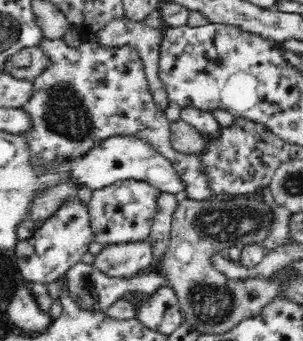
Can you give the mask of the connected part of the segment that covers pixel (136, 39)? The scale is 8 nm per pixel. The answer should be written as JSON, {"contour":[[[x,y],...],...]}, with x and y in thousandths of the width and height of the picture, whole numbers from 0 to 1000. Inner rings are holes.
{"contour":[[[419,47],[366,56],[343,85],[314,100],[314,123],[353,138],[429,132],[455,150],[475,185],[475,211],[488,232],[492,264],[512,311],[541,331],[558,282],[525,229],[525,170],[535,129],[535,97],[548,76],[502,85],[472,65],[429,62]]]}

